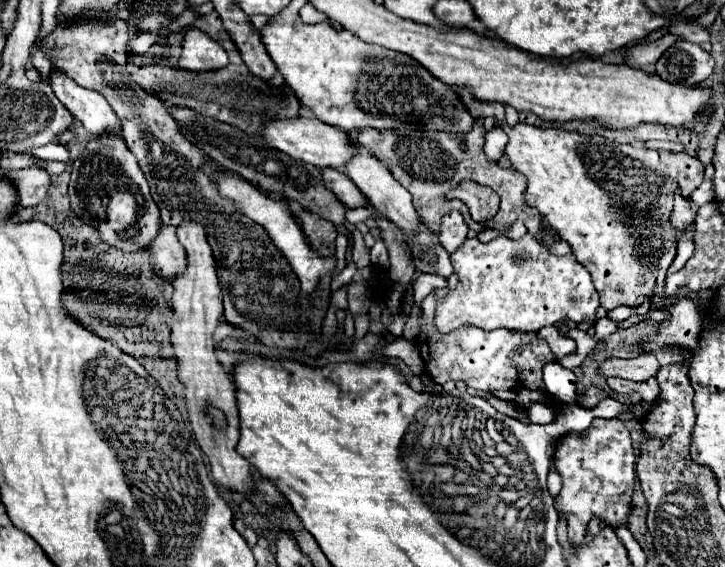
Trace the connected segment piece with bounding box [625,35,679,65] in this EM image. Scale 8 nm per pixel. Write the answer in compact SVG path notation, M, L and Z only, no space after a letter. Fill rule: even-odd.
M663 35L661 39L653 41L653 43L647 43L647 45L637 45L633 49L627 51L627 57L625 61L631 61L635 65L649 65L649 63L655 63L673 43L677 43L679 37L677 35Z

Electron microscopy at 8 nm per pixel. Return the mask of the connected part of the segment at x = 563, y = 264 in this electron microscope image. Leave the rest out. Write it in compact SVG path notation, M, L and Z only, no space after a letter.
M525 233L521 239L511 241L501 235L489 243L479 243L477 239L467 239L463 247L451 253L451 265L459 277L459 285L435 305L435 327L439 333L449 333L459 325L475 325L487 331L495 327L507 327L511 331L539 331L547 325L557 325L567 317L569 321L595 321L595 311L599 307L597 291L591 283L589 271L575 263L573 255L553 255L543 247L533 235Z

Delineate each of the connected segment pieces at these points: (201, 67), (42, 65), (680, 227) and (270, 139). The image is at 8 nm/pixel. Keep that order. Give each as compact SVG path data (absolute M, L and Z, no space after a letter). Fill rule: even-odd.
M189 27L183 29L185 39L183 39L183 53L179 65L187 71L211 71L225 67L229 63L227 53L219 43L211 43L207 35L201 31L191 31Z
M33 49L31 61L33 61L33 67L37 69L37 73L41 75L41 79L47 81L51 75L51 57L43 49Z
M679 191L675 193L675 209L671 213L671 223L679 231L679 235L693 223L697 213L697 205L691 203L691 199L683 199Z
M293 117L293 119L271 119L263 127L263 139L269 143L269 147L289 155L291 159L299 159L303 163L311 163L319 169L333 167L341 169L349 157L355 153L355 147L349 145L349 135L345 131L339 131L319 119L305 119L305 117Z

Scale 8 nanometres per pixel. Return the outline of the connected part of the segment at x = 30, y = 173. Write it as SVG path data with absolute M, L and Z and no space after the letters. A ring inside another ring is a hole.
M39 167L9 171L5 177L17 189L17 203L15 203L17 209L37 205L49 189L49 175L47 175L47 171L43 171Z

